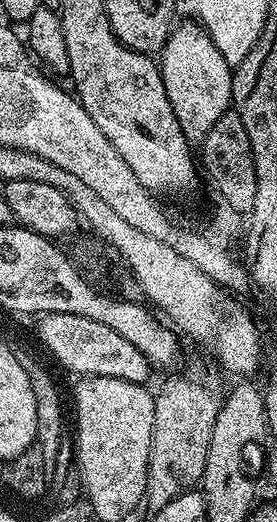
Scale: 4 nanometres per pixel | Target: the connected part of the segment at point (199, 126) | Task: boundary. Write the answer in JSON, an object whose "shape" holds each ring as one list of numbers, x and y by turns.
{"shape":[[194,22,181,24,171,31,160,53,162,81,186,140,191,144,200,144,208,130,231,107,233,71,201,25]]}

